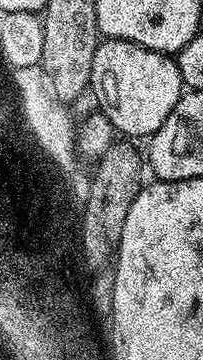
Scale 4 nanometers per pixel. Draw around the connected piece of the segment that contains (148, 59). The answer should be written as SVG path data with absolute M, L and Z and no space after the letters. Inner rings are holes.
M101 39L90 66L90 92L96 95L99 111L124 138L151 138L170 118L170 110L185 91L175 59L163 52L138 46L129 40Z

